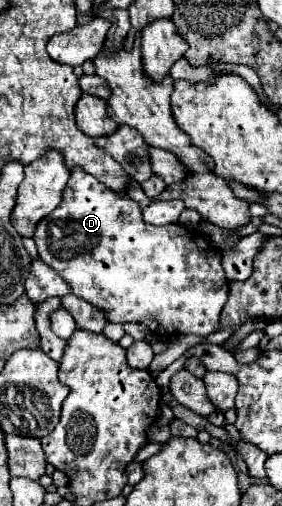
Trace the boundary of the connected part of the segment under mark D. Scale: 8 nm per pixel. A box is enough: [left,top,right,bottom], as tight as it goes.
[35,170,229,338]

